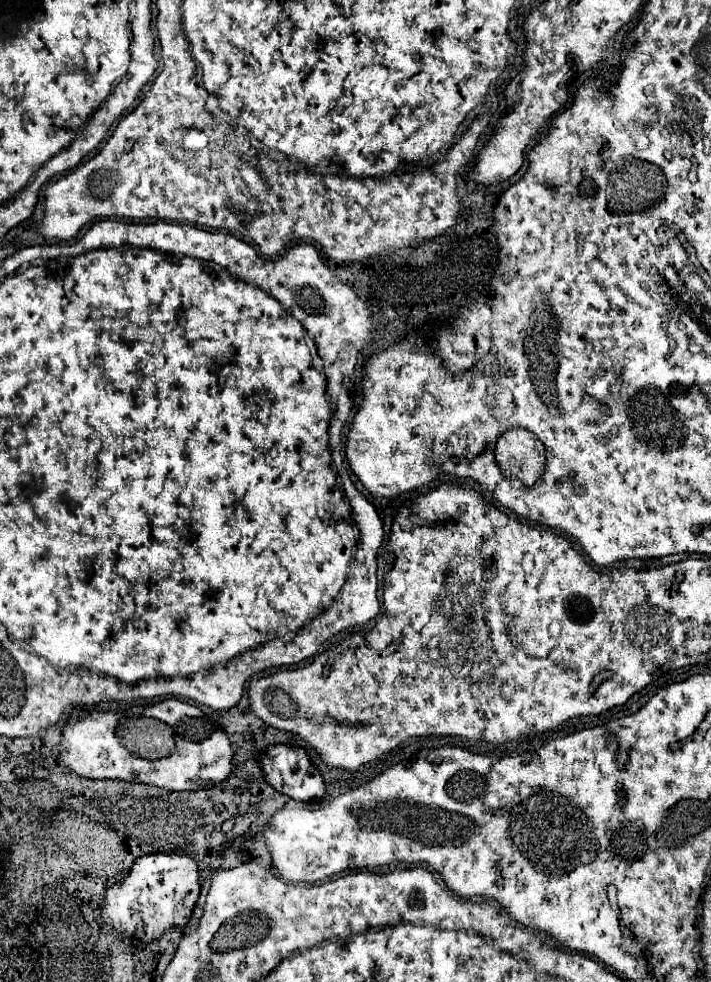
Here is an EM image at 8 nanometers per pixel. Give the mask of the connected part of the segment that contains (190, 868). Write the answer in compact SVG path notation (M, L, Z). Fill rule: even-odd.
M166 853L144 855L136 859L132 871L122 883L106 889L104 907L100 909L100 923L102 927L118 931L122 939L138 939L138 943L148 943L172 927L186 925L198 895L200 869L194 857Z

